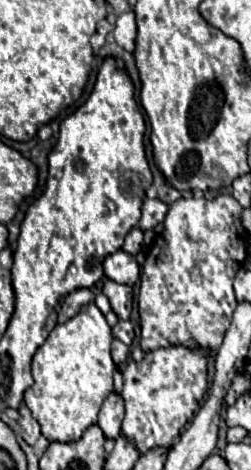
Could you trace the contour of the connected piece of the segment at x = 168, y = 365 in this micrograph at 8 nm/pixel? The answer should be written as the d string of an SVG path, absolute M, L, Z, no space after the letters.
M182 344L156 348L144 354L142 362L128 360L124 370L122 398L126 404L126 418L122 422L122 436L134 444L138 454L150 452L154 446L172 448L174 440L198 412L208 394L208 350L186 348Z

